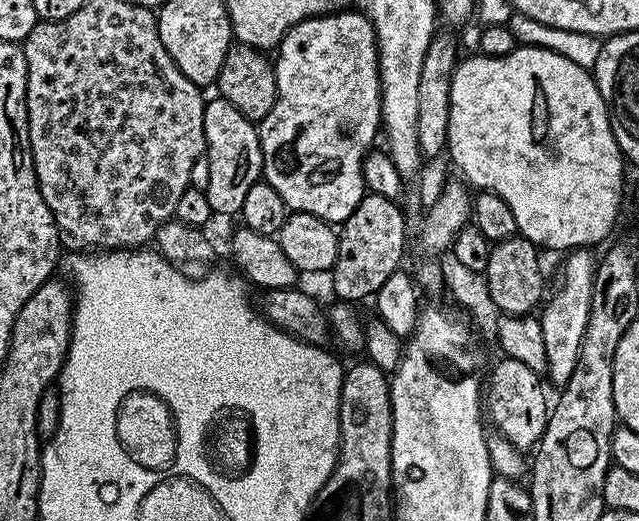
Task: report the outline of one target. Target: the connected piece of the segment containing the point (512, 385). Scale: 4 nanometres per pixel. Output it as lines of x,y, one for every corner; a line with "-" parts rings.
500,358
486,380
486,408
492,411
492,420
497,424
499,435
521,450
535,449
548,425
550,396
544,393
545,381
541,373
530,370
523,362

